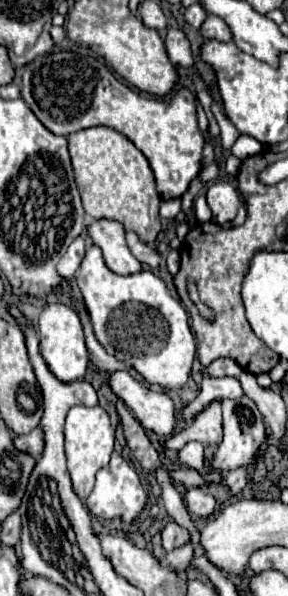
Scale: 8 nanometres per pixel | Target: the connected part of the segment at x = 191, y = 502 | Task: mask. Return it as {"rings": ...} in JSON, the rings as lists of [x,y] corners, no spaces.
{"rings":[[[192,487],[186,491],[186,507],[192,515],[196,517],[210,517],[214,513],[214,505],[216,505],[216,499],[210,495],[210,493],[202,493],[200,487]]]}

